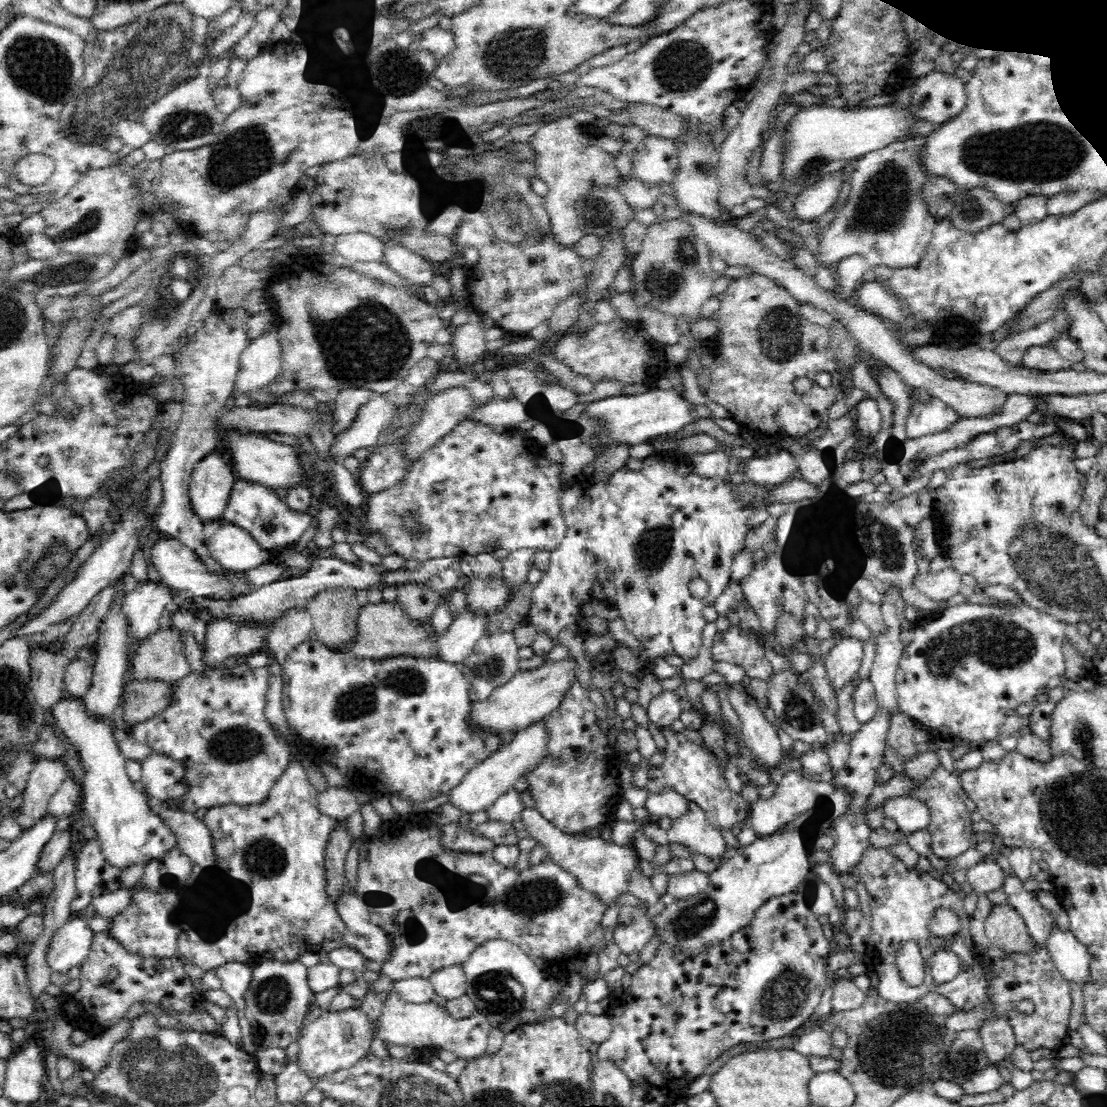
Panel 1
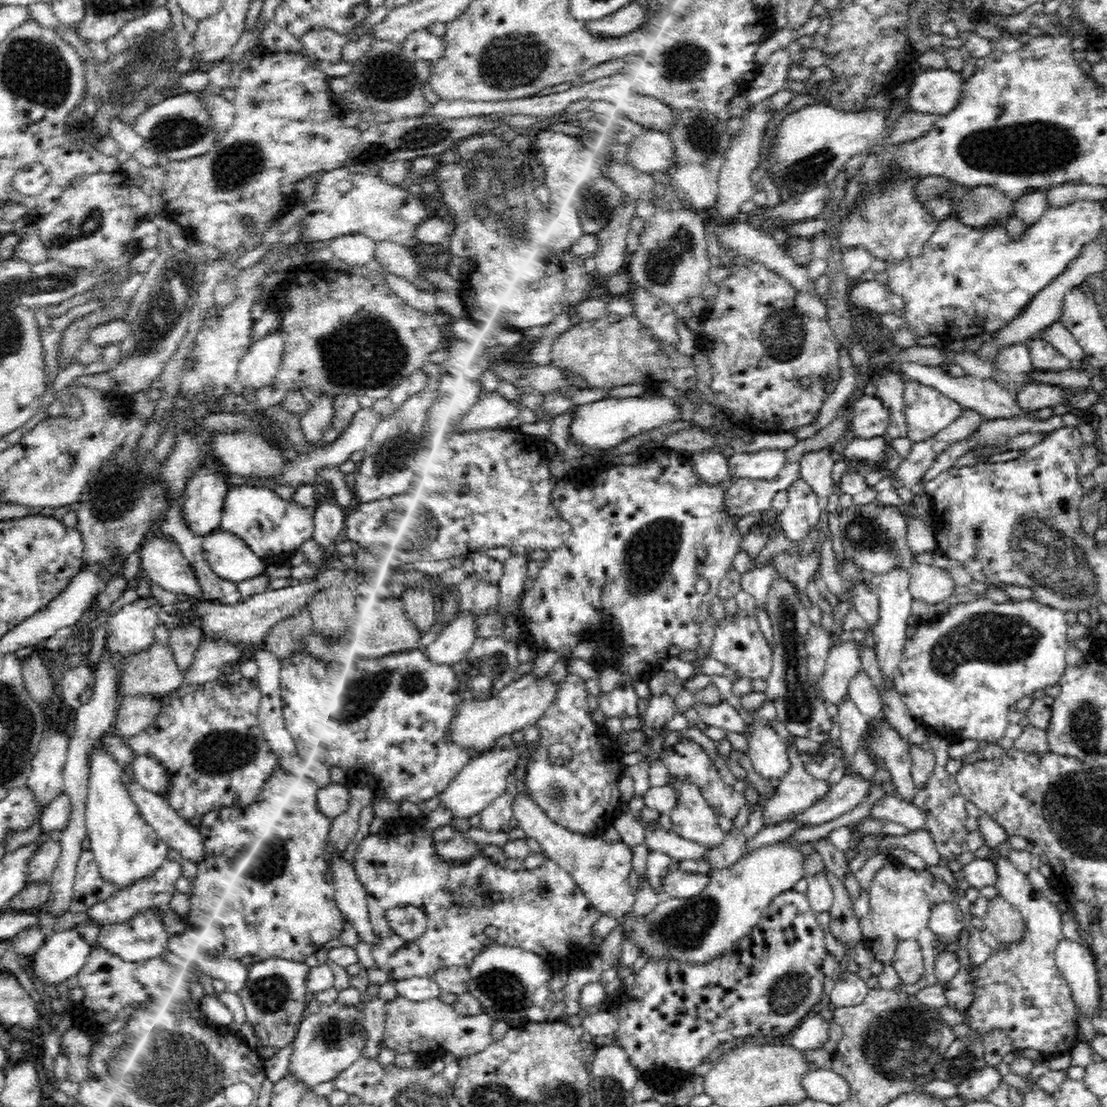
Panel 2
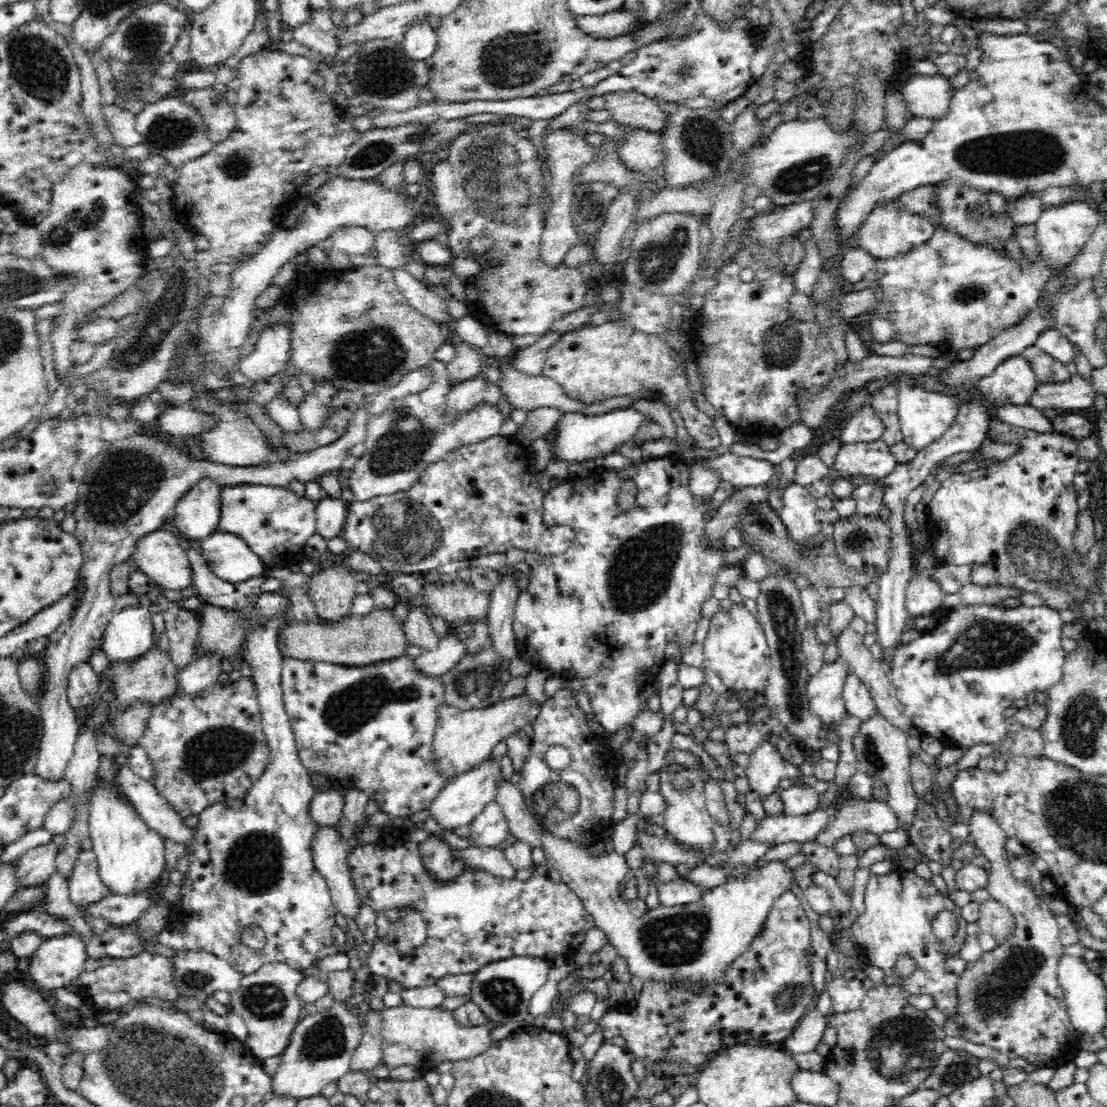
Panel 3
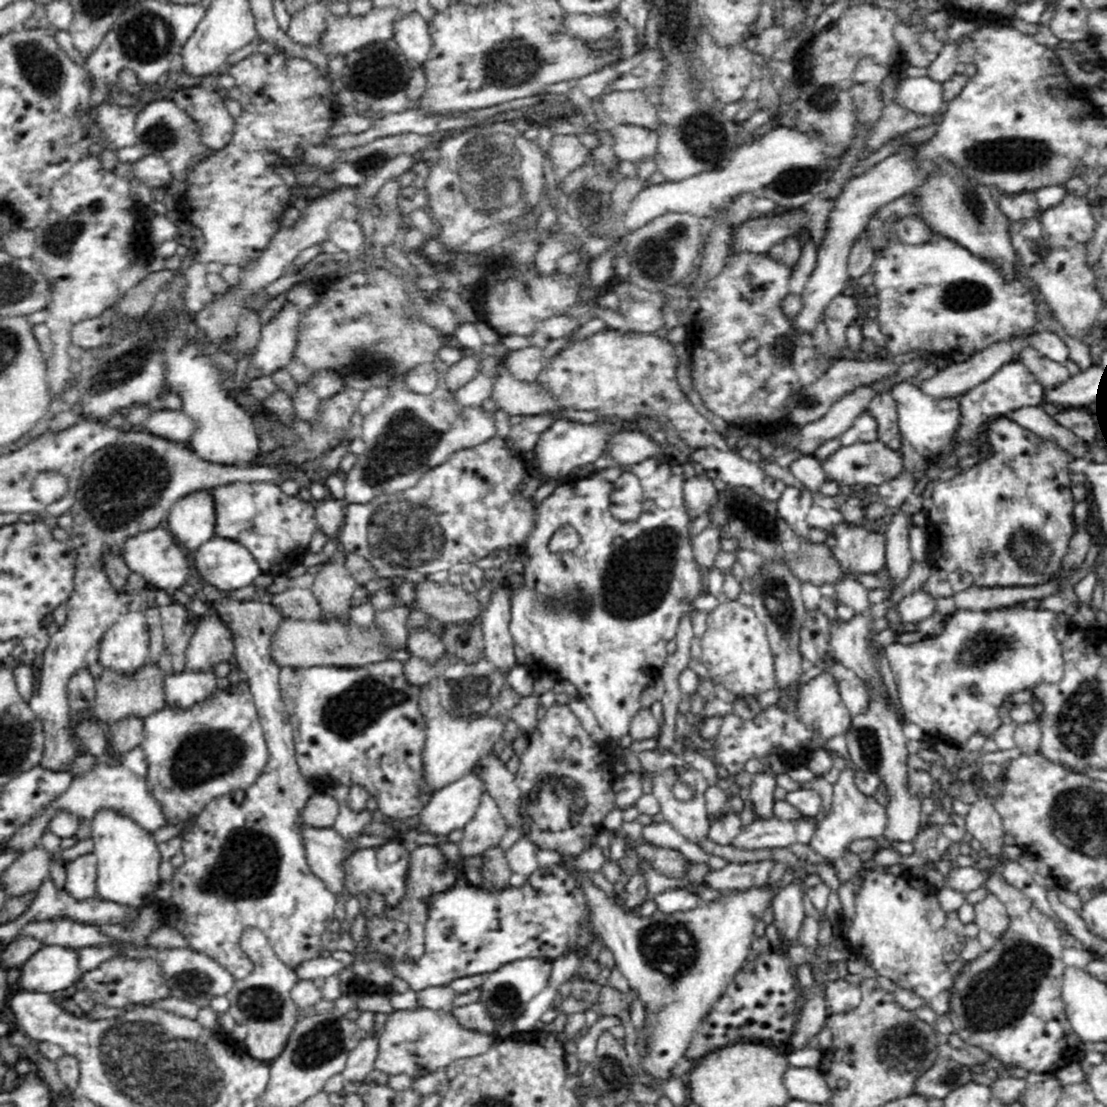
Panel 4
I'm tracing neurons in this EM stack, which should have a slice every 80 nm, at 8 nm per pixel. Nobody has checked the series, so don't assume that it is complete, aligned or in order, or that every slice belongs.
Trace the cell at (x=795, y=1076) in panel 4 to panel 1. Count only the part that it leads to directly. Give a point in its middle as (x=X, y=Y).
(x=830, y=1090)

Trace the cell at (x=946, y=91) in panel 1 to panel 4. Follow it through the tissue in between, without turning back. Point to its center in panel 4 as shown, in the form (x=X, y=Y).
(x=922, y=95)

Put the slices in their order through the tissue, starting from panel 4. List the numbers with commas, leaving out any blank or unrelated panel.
4, 3, 2, 1

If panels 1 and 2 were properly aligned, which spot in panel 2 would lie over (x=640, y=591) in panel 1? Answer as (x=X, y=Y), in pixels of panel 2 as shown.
(x=642, y=586)

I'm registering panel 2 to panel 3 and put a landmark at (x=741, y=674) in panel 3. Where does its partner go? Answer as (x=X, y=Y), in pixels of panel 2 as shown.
(x=743, y=669)

